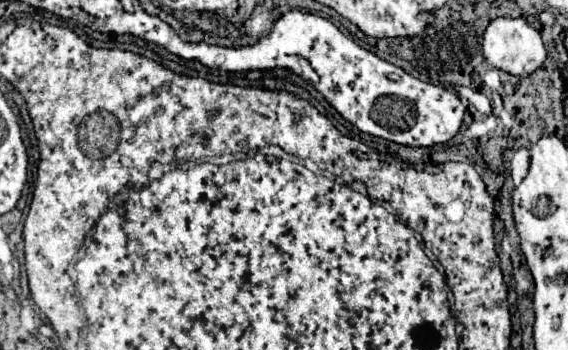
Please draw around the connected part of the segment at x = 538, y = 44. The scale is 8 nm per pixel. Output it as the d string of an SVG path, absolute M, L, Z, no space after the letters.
M495 18L483 34L483 56L499 70L505 70L513 76L529 76L547 58L541 34L527 24L525 18Z

